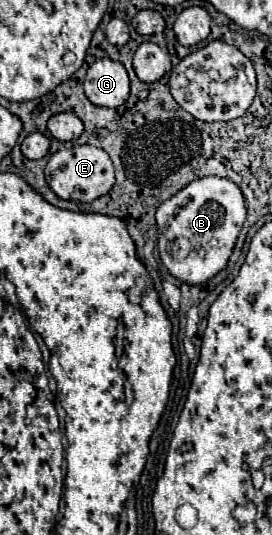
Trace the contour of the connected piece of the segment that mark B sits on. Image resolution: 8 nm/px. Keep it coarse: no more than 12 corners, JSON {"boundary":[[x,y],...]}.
{"boundary":[[196,179],[156,211],[160,259],[206,283],[244,221],[230,179]]}

